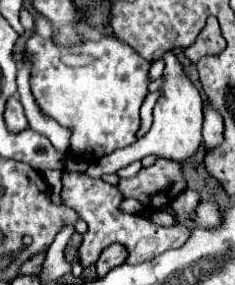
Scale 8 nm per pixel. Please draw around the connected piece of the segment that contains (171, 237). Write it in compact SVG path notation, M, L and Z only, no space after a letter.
M63 173L63 191L61 191L61 199L65 207L71 207L79 217L83 217L83 221L87 221L89 229L83 235L83 241L77 249L79 253L79 263L81 267L89 267L91 259L97 259L101 255L101 251L113 243L121 243L127 247L129 251L129 259L126 263L143 263L151 257L161 255L167 249L175 249L179 245L185 243L185 239L189 237L189 229L183 225L173 225L173 227L161 227L151 223L147 217L143 215L127 215L119 209L123 197L121 191L115 185L109 185L101 179L91 179L85 173Z

